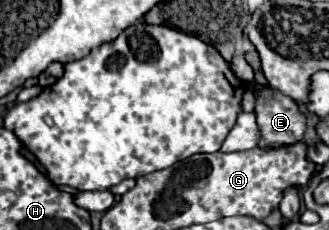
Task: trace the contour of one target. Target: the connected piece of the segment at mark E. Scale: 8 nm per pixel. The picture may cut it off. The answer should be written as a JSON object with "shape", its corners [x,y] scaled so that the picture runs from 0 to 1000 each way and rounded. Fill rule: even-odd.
{"shape":[[[778,396],[778,517],[790,552],[790,639],[881,630],[924,604],[930,500],[851,396]]]}

